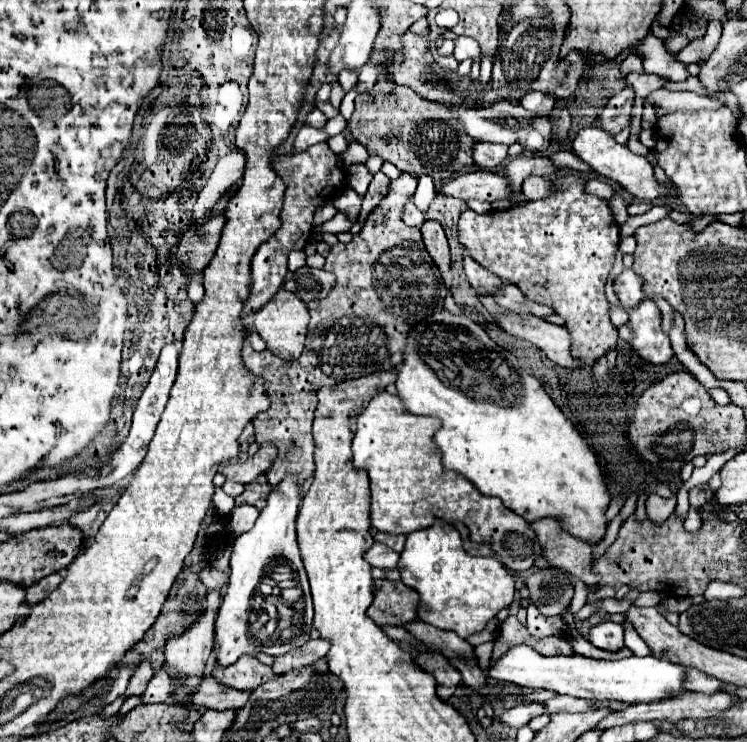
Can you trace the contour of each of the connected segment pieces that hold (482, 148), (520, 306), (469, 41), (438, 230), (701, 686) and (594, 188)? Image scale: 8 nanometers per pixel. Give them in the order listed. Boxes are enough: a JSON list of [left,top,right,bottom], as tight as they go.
[[473,142,507,168],[493,284,553,318],[454,36,479,60],[421,220,449,272],[685,670,723,694],[587,178,615,200]]

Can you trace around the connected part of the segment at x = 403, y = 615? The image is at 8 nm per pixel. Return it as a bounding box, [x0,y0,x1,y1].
[367,580,419,626]

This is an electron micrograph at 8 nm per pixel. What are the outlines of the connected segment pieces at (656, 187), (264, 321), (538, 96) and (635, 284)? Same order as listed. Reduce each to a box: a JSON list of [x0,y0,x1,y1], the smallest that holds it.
[[573,124,677,202],[253,288,309,360],[521,92,555,114],[613,268,645,306]]

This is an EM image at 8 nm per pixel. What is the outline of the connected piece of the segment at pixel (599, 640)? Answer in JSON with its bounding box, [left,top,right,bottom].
[589,620,623,650]

